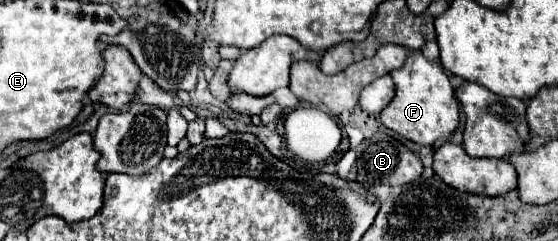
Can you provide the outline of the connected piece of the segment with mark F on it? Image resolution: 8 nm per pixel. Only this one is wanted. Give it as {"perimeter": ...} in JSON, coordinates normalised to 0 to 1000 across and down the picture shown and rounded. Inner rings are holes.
{"perimeter":[[[754,203],[737,212],[726,270],[697,303],[708,344],[704,419],[683,461],[683,510],[715,560],[751,593],[776,602],[787,568],[805,568],[823,519],[823,427],[794,278],[758,237]]]}

